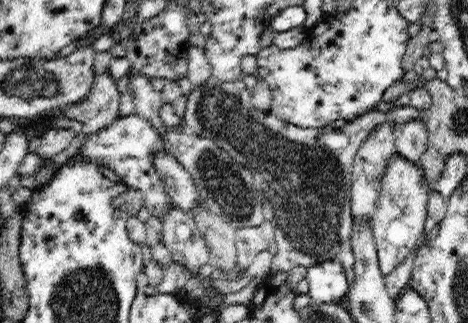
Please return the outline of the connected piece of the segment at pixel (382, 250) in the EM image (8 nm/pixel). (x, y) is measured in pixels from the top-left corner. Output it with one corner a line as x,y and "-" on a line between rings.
400,155
391,159
381,181
379,201
371,223
378,266
383,278
387,277
395,266
403,263
407,253
424,235
423,222
427,213
429,192
417,163
409,163

